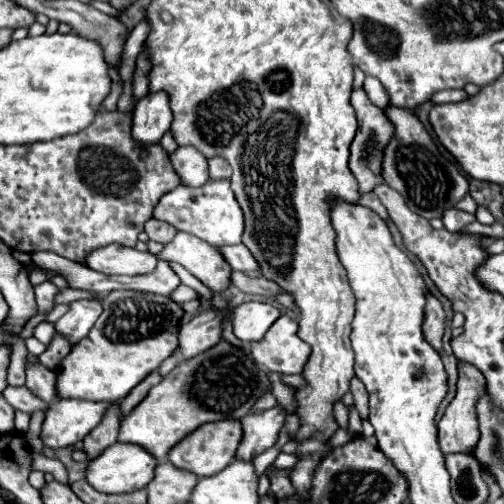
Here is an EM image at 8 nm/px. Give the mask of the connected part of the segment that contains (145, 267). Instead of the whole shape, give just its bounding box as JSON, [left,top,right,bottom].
[84,244,156,276]

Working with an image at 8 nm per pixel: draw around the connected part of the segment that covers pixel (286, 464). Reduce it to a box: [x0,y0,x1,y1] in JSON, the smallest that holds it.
[273,452,299,469]

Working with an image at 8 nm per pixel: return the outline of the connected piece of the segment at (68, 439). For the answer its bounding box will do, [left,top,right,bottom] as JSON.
[40,400,108,448]

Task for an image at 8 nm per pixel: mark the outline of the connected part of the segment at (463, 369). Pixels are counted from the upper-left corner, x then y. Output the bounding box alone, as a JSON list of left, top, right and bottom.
[438,360,486,454]

